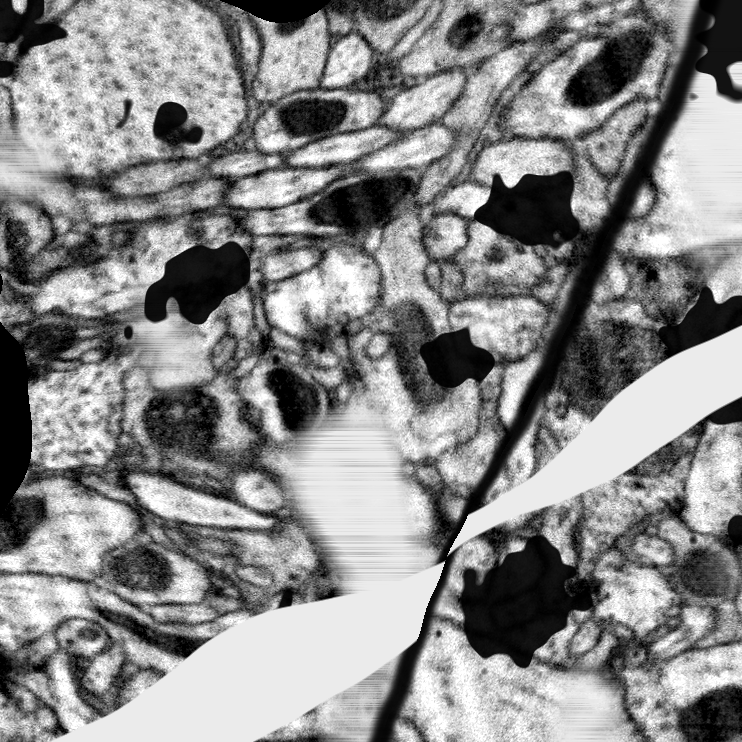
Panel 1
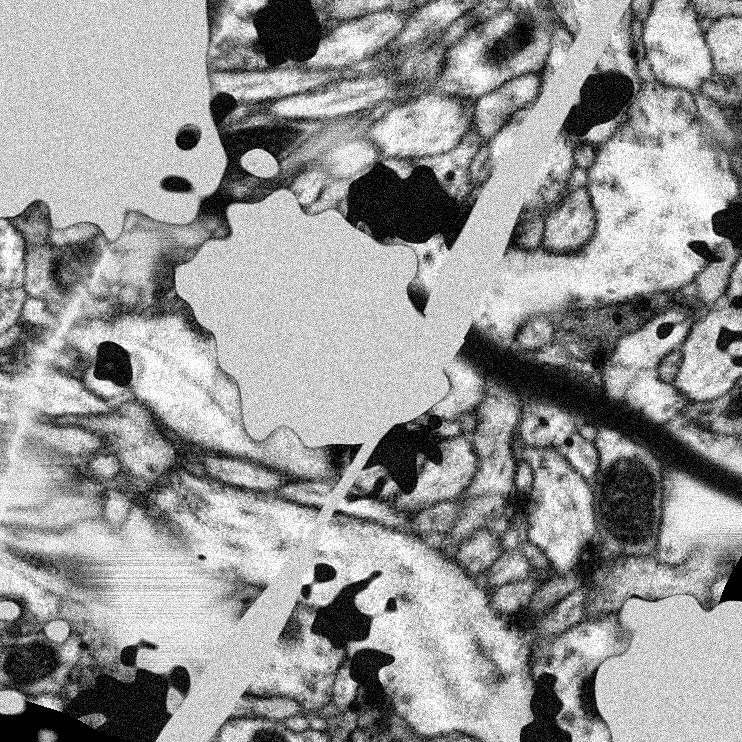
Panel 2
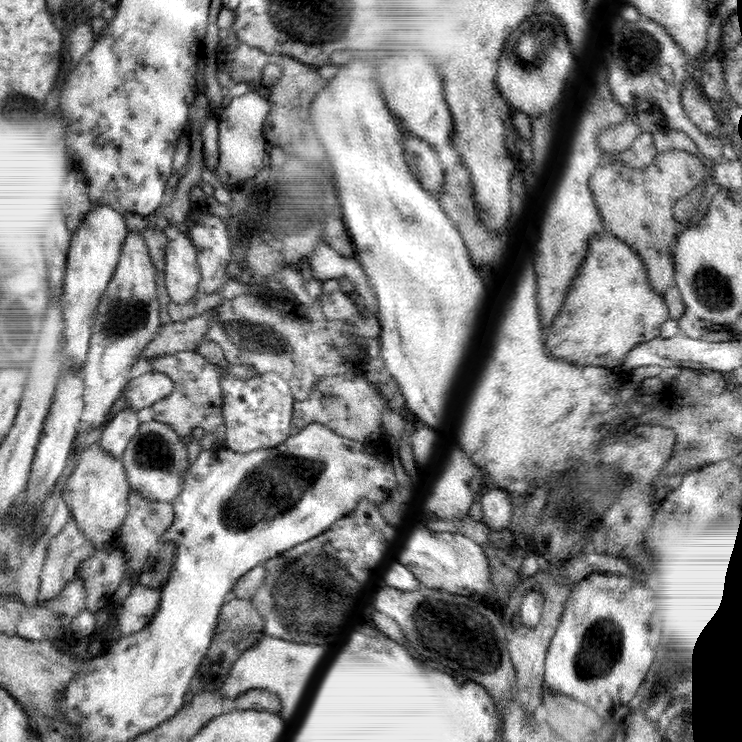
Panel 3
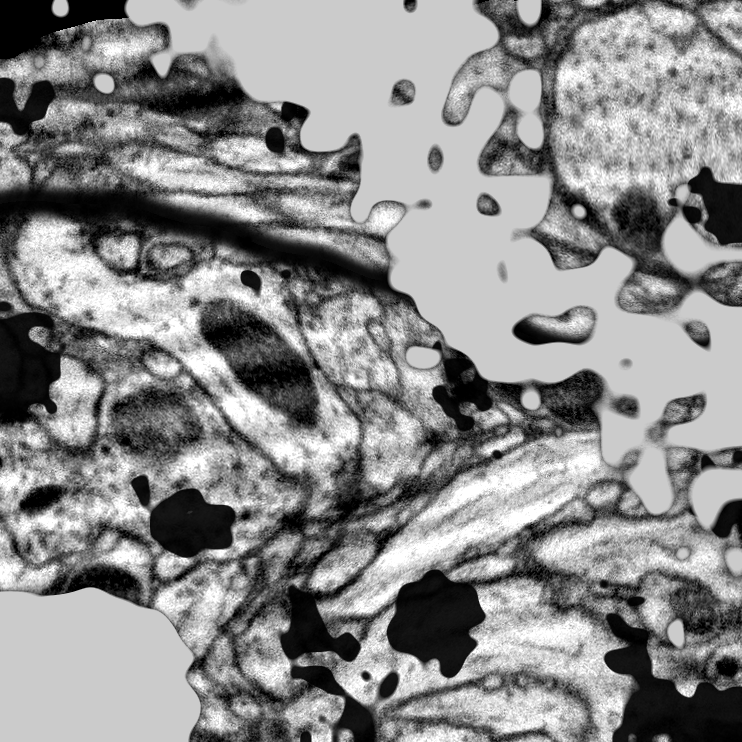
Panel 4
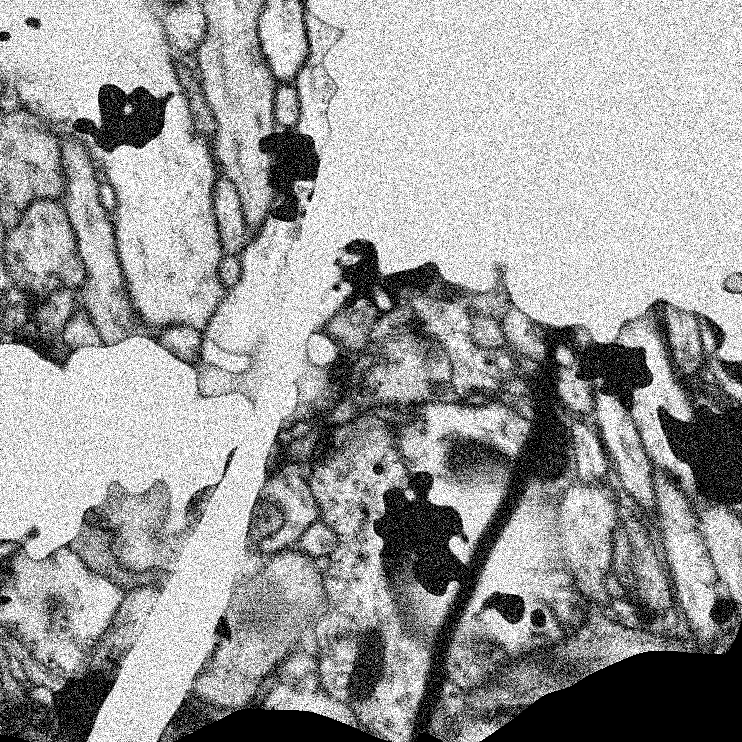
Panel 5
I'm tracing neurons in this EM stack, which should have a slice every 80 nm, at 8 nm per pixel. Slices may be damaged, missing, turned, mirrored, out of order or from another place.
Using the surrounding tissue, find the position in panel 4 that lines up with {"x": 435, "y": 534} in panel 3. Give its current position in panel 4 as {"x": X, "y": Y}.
{"x": 210, "y": 630}

